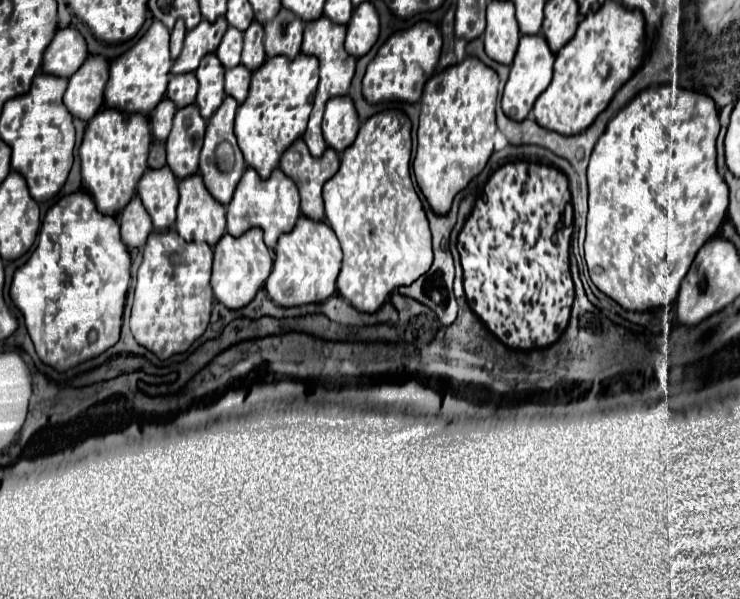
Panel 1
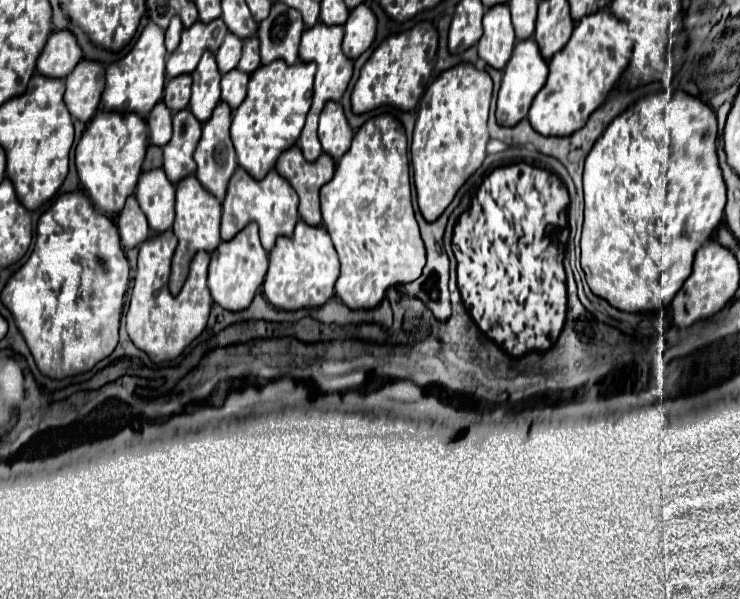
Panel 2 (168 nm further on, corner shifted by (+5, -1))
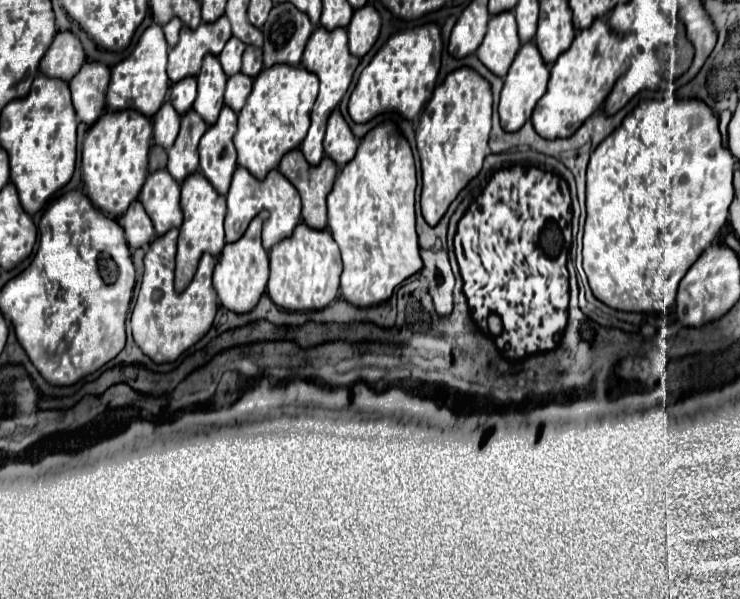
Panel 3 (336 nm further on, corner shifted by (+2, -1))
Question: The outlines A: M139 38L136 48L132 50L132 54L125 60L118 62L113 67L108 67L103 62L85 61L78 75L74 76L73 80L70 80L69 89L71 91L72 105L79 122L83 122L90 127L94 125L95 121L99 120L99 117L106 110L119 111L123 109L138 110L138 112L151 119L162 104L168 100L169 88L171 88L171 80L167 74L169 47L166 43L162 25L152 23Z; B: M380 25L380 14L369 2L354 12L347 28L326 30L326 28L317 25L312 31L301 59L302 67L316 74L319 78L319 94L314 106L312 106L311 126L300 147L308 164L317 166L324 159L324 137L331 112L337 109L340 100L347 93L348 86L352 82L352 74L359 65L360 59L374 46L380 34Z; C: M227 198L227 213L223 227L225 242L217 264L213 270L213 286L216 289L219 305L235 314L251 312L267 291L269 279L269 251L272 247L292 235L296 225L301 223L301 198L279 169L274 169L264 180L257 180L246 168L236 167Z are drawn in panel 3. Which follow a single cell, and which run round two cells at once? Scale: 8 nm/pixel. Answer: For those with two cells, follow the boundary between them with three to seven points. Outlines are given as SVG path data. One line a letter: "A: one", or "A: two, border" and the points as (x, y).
A: two, border (111, 67), (110, 79), (104, 100), (106, 109)
B: two, border (347, 28), (348, 50), (359, 59)
C: two, border (227, 243), (238, 239), (249, 222), (263, 210), (267, 214), (260, 238), (268, 251)

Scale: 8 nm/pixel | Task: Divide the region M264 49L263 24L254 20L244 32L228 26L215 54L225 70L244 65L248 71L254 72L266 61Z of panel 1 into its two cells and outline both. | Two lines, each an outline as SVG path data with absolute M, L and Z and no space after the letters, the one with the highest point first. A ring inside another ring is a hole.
M254 20L250 27L243 32L241 65L244 65L250 72L259 69L267 58L264 49L263 24Z
M228 26L215 54L218 56L218 60L222 62L222 66L227 70L241 65L242 49L243 32L238 31L235 27Z

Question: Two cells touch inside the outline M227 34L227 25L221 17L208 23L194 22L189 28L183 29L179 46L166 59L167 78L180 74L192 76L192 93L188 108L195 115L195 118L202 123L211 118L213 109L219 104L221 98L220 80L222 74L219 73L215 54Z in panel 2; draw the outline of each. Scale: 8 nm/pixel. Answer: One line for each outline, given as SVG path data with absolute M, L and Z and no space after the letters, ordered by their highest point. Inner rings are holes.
M221 17L208 23L197 21L189 28L184 28L179 46L167 56L167 78L180 74L191 75L202 54L206 51L216 54L227 34L227 25Z
M209 51L202 54L197 68L191 73L192 93L189 110L199 122L207 122L221 98L220 80L216 55Z

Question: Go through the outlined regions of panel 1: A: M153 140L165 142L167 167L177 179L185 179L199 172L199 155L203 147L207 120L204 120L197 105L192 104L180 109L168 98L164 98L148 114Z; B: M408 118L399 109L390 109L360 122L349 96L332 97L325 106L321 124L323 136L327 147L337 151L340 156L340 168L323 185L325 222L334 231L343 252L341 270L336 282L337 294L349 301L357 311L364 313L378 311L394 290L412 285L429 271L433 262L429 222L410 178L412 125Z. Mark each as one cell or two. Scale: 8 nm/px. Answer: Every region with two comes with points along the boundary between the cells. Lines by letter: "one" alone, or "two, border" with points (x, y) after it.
A: two, border (177, 109), (173, 114), (172, 125), (165, 142)
B: two, border (361, 122), (353, 141), (339, 154)

